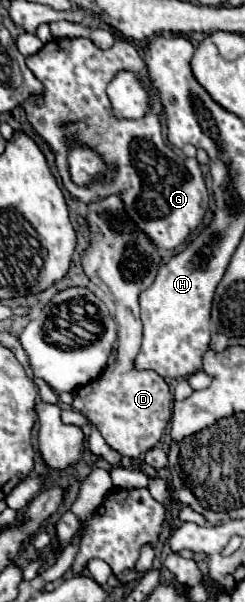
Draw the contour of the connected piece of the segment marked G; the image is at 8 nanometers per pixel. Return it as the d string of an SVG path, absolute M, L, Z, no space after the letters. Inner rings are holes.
M85 37L51 39L41 47L41 51L27 57L27 67L45 85L45 93L41 97L27 99L23 109L35 131L55 151L57 167L69 193L83 203L119 193L135 227L139 227L155 243L155 247L179 247L199 227L209 209L209 193L201 167L197 159L177 155L173 147L163 139L159 125L159 99L155 99L151 115L131 121L117 119L113 115L111 101L105 93L111 75L115 75L119 67L131 67L131 71L139 71L139 67L143 67L139 51L125 39L117 39L109 49L101 49ZM67 137L71 137L79 147L89 145L89 149L103 157L103 163L117 167L113 179L109 183L93 181L85 187L73 183L67 163Z

